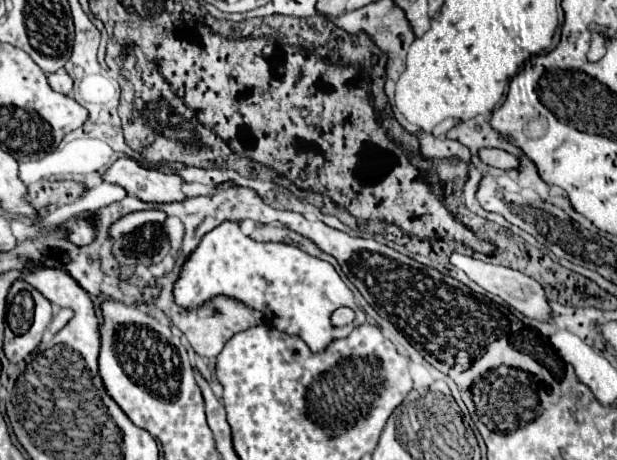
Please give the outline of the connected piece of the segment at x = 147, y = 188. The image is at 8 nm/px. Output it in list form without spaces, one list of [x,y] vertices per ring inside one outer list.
[[[129,157],[117,159],[103,173],[103,181],[121,185],[129,195],[135,195],[147,203],[185,199],[185,195],[181,193],[181,185],[183,185],[181,177],[157,171],[157,169],[147,169]]]

